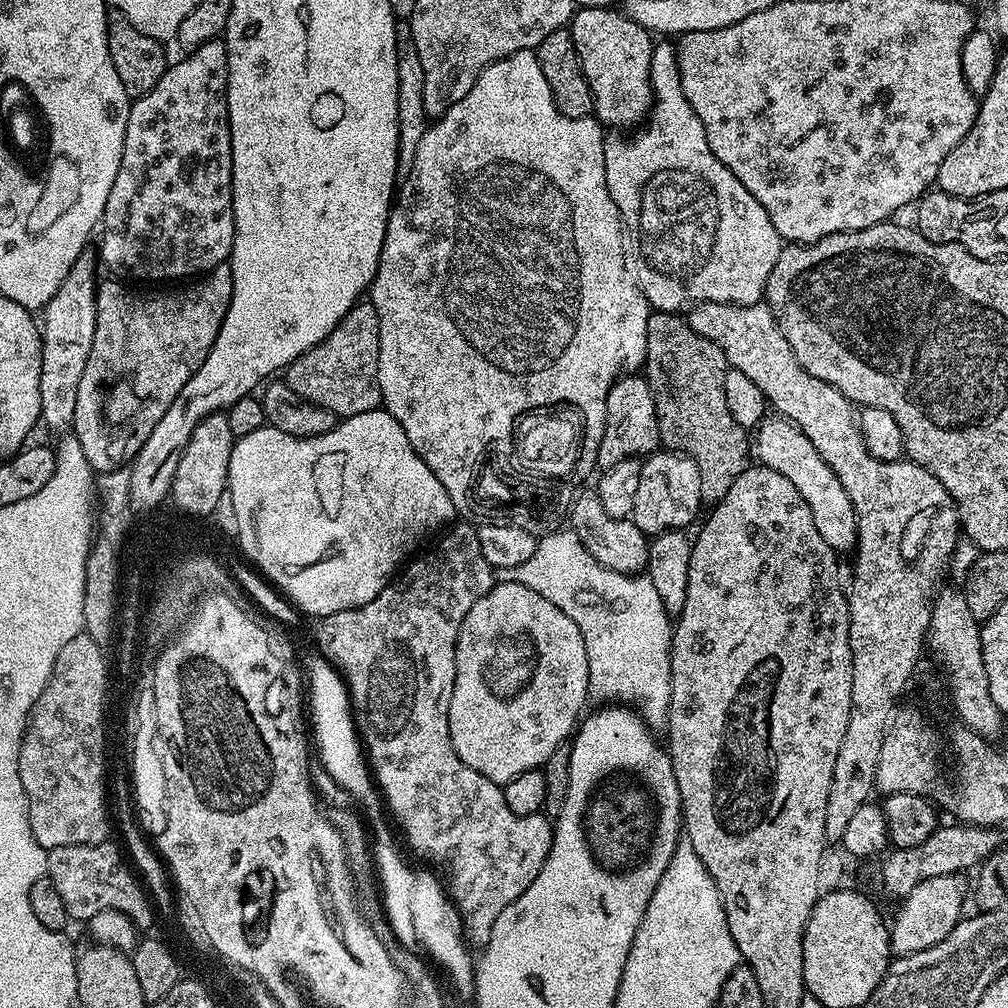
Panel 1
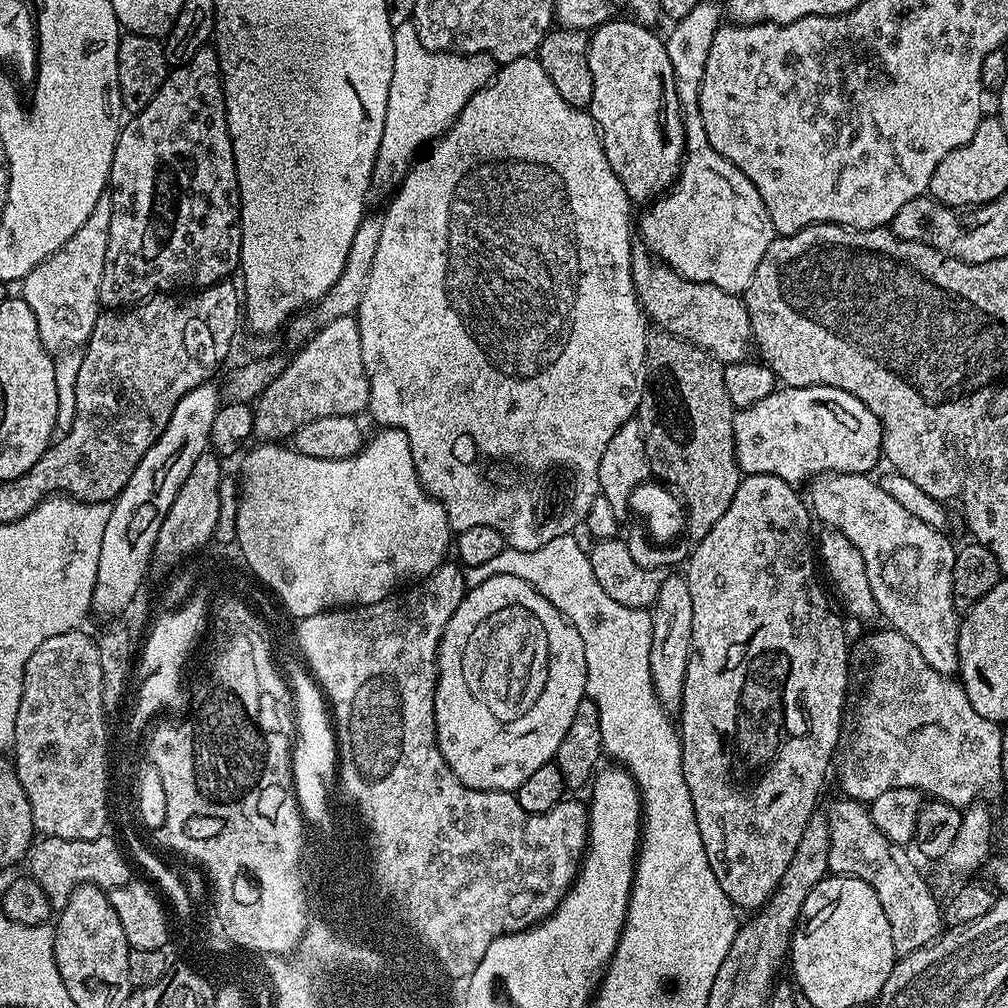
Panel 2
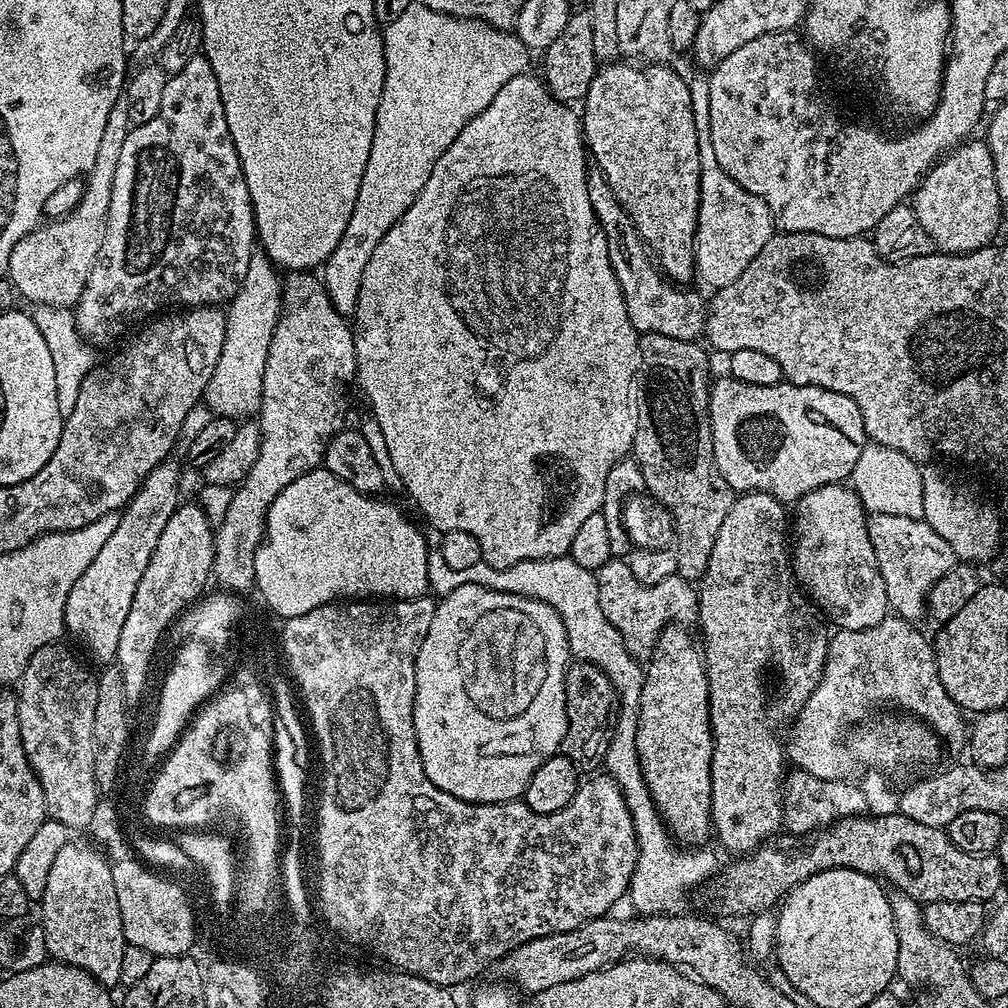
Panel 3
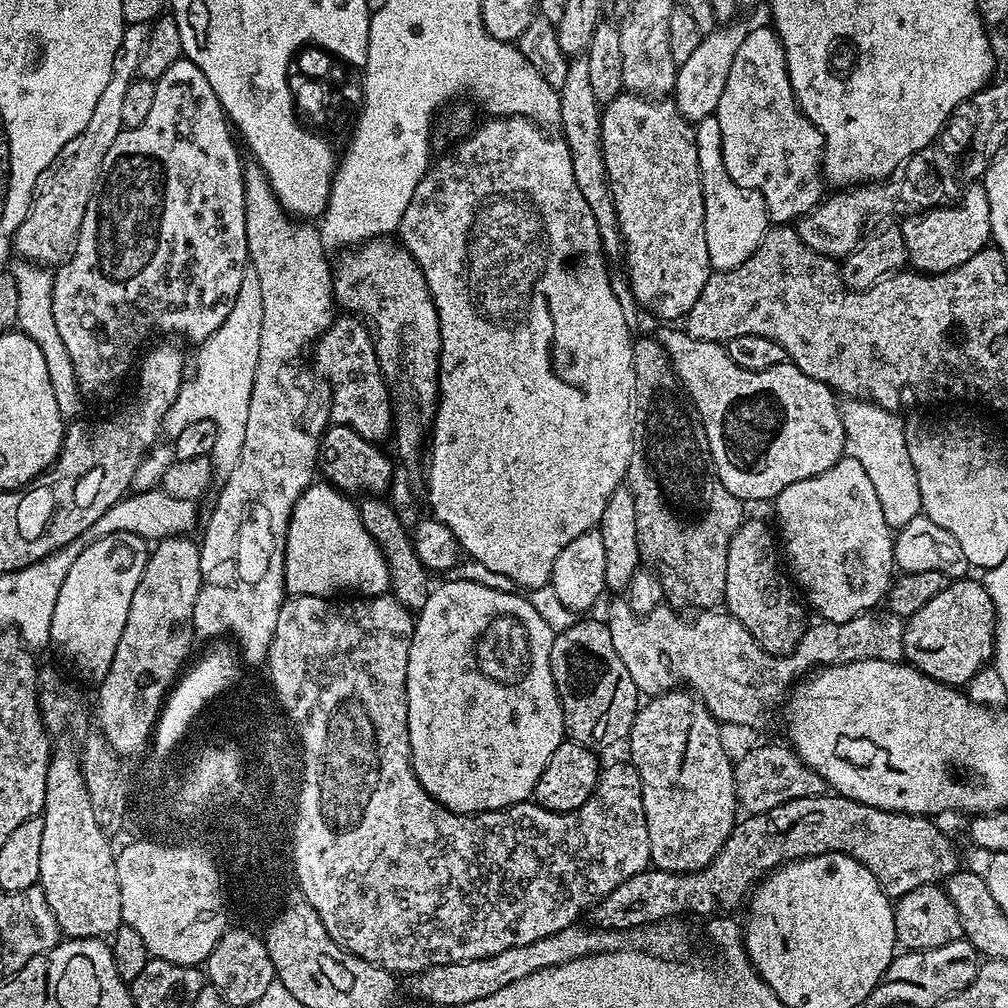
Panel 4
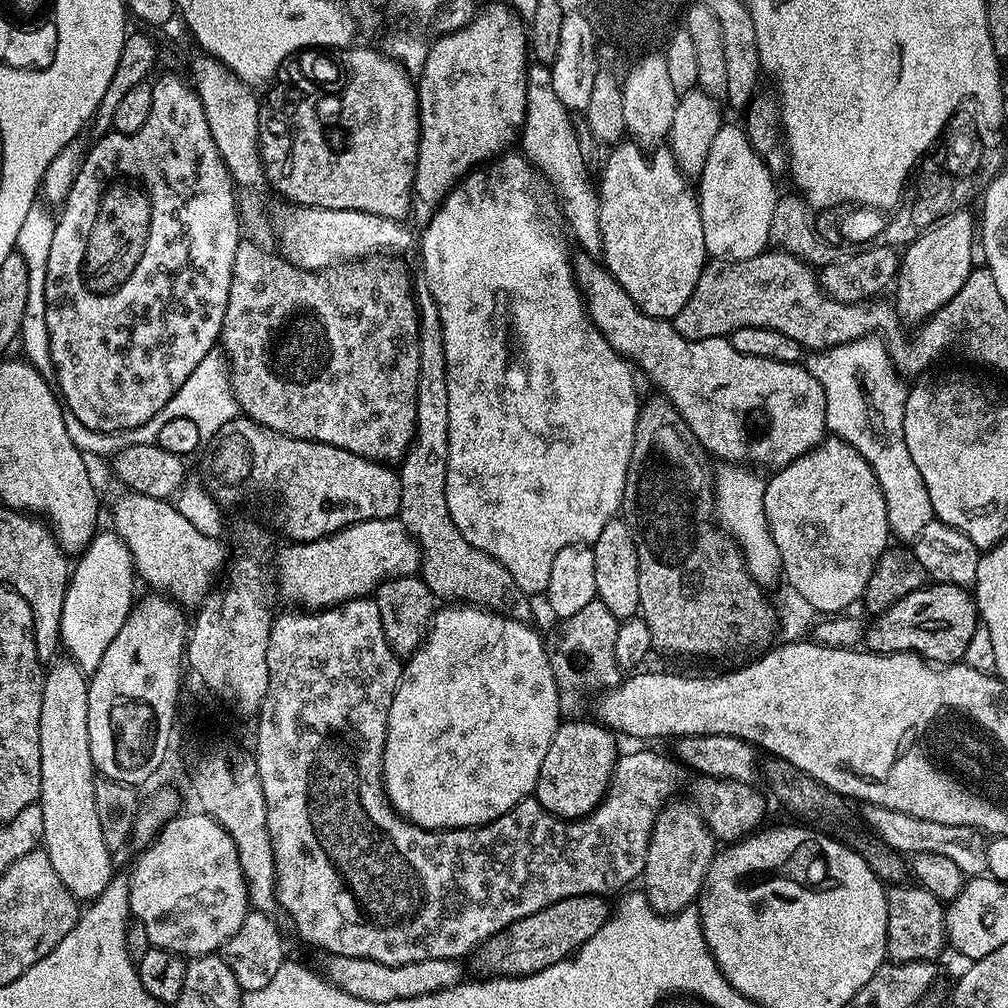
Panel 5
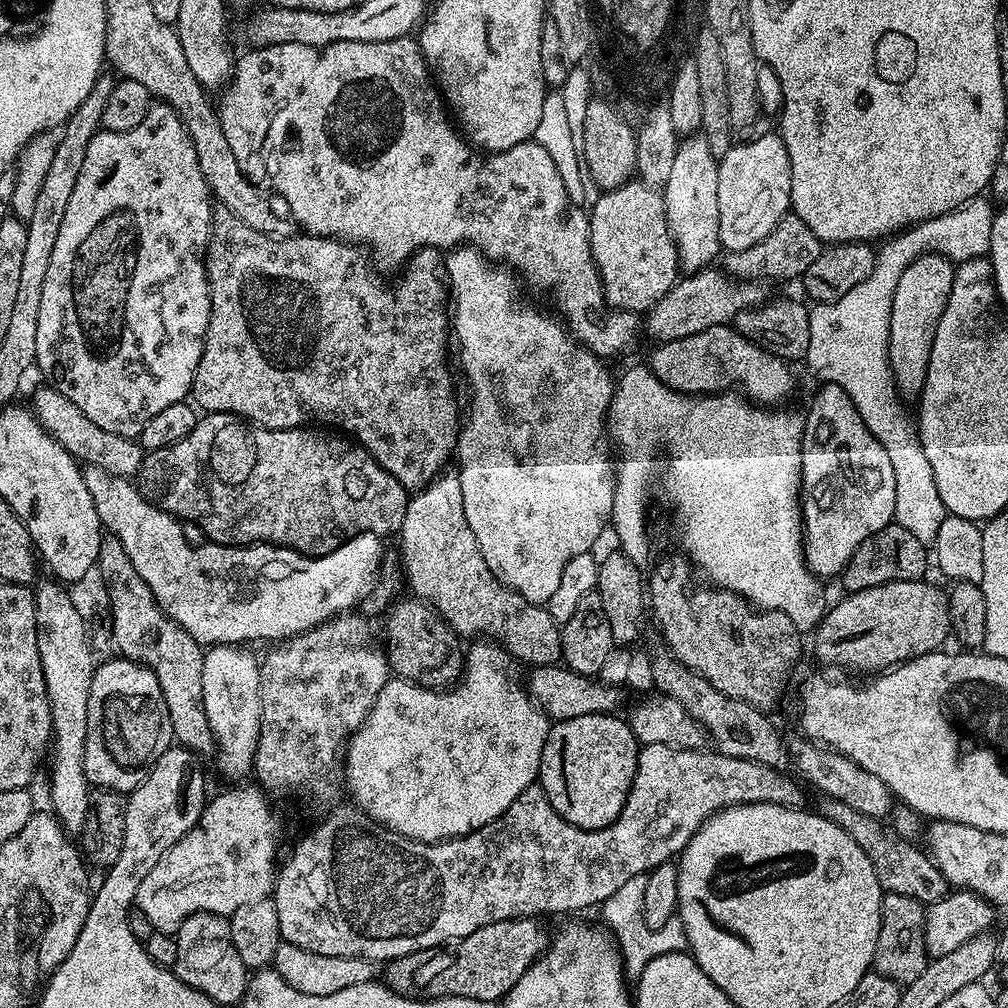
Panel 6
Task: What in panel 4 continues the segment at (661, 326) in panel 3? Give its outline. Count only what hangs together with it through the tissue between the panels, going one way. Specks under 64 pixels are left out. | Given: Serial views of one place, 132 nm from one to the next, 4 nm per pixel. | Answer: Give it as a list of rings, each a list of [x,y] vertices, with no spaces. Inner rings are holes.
[[[587,55],[573,57],[567,66],[566,79],[558,90],[560,94],[559,129],[562,138],[571,150],[571,165],[574,167],[574,182],[578,182],[578,190],[582,190],[582,198],[586,198],[586,206],[590,206],[590,214],[594,214],[594,222],[598,222],[598,234],[604,247],[604,255],[608,258],[619,257],[622,252],[620,227],[616,221],[616,211],[612,201],[612,191],[602,154],[601,105],[594,98],[591,89],[590,66]]]

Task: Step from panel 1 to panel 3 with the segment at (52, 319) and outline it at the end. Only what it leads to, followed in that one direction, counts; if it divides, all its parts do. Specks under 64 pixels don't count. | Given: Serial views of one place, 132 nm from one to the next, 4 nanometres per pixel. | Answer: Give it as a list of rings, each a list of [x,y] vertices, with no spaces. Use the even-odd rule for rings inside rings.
[[[54,220],[39,225],[30,235],[23,236],[14,250],[8,253],[8,279],[15,291],[32,304],[57,305],[60,308],[73,307],[80,300],[86,280],[96,261],[101,242],[98,232],[74,232],[57,226]]]

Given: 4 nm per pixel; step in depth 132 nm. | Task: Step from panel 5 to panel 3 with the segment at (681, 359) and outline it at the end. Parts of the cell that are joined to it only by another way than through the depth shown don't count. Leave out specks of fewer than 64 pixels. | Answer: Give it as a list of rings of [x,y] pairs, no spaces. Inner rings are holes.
[[[731,374],[723,375],[718,377],[717,380],[715,377],[711,381],[708,389],[708,413],[710,414],[710,426],[714,438],[714,462],[722,474],[722,478],[726,478],[726,482],[731,486],[733,493],[768,492],[771,496],[779,498],[781,504],[792,506],[816,488],[821,488],[827,484],[838,484],[847,481],[851,477],[852,471],[856,469],[856,463],[862,454],[864,445],[869,443],[869,438],[864,429],[864,419],[858,410],[858,406],[853,400],[846,398],[846,394],[838,394],[814,386],[802,386],[800,388],[796,384],[787,382],[781,382],[774,386],[756,386],[750,382],[735,380]]]

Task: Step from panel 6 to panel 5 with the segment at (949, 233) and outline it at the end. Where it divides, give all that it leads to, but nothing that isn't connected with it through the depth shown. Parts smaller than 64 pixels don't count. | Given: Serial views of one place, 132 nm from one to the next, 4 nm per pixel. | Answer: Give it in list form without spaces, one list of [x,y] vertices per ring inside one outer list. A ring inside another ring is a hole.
[[[875,334],[858,337],[845,344],[839,344],[833,348],[816,350],[806,361],[808,372],[822,386],[826,394],[826,422],[827,431],[844,440],[874,470],[874,478],[878,478],[878,486],[882,486],[882,498],[886,498],[886,518],[888,519],[888,531],[897,541],[915,541],[922,530],[932,523],[932,507],[930,506],[930,494],[926,494],[926,482],[922,482],[922,474],[918,474],[918,466],[914,466],[914,458],[910,458],[910,449],[906,446],[906,438],[902,430],[902,422],[906,414],[906,398],[908,388],[905,381],[898,375],[896,367],[892,365],[892,359],[888,357],[888,345],[881,337]]]

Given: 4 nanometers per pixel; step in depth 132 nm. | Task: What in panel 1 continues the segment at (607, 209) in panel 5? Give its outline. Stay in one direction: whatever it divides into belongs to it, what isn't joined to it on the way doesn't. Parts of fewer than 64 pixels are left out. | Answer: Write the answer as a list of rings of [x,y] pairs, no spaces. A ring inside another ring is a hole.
[[[577,7],[572,14],[570,31],[574,50],[578,50],[582,74],[592,91],[595,119],[609,129],[616,128],[612,130],[635,129],[643,125],[650,115],[654,99],[650,82],[653,33],[638,26],[638,22],[615,7]]]

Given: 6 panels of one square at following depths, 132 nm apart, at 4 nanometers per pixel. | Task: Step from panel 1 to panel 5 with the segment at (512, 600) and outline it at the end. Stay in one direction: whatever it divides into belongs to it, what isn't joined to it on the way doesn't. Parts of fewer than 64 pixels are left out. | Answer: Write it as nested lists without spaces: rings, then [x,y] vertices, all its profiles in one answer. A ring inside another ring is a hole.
[[[453,603],[451,606],[441,607],[433,615],[423,644],[403,665],[400,681],[388,711],[388,729],[384,747],[384,795],[391,802],[397,816],[404,817],[411,824],[417,824],[419,828],[429,830],[479,828],[482,824],[497,820],[502,814],[509,812],[519,800],[531,797],[535,793],[538,774],[542,770],[542,758],[546,758],[546,750],[550,750],[550,742],[562,723],[560,717],[562,693],[548,661],[545,641],[540,641],[539,634],[531,626],[531,623],[515,620],[512,616],[492,611],[488,607],[467,603]]]

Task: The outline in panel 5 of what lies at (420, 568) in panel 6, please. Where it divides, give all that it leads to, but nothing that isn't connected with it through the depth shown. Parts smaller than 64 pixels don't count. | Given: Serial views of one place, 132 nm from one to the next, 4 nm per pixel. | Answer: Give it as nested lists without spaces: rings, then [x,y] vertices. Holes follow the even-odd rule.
[[[427,288],[419,289],[415,293],[417,312],[419,314],[420,320],[420,328],[419,328],[419,338],[420,338],[420,348],[419,348],[419,360],[420,360],[420,368],[419,368],[419,384],[418,384],[418,394],[416,395],[416,404],[415,404],[415,424],[416,424],[416,439],[413,441],[411,447],[408,448],[407,454],[401,460],[398,475],[400,478],[400,492],[399,492],[399,513],[398,518],[403,522],[406,526],[407,530],[411,535],[415,538],[415,540],[419,543],[420,553],[421,553],[421,571],[420,577],[422,580],[426,582],[428,586],[431,588],[431,592],[436,595],[437,599],[440,599],[444,602],[449,603],[467,603],[473,606],[483,606],[488,607],[492,611],[500,612],[504,615],[512,616],[515,620],[529,621],[532,617],[532,606],[528,602],[530,600],[529,595],[521,590],[521,588],[517,585],[517,582],[511,577],[510,572],[506,570],[504,566],[496,559],[491,558],[490,555],[486,554],[485,551],[480,550],[472,543],[467,542],[466,538],[462,536],[462,532],[458,530],[456,525],[453,522],[453,516],[447,509],[447,501],[446,501],[446,466],[448,465],[449,458],[449,386],[446,382],[446,370],[445,366],[445,344],[444,344],[444,331],[441,328],[441,314],[437,308],[437,304],[433,300],[433,296],[427,290]]]

